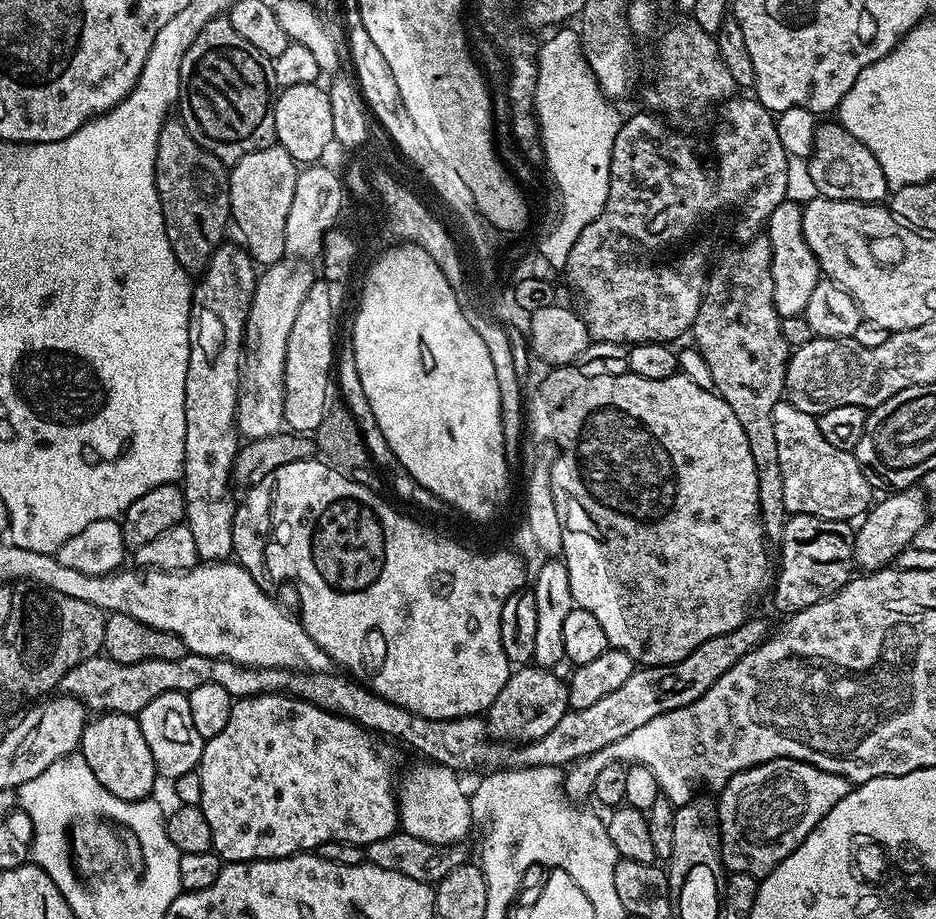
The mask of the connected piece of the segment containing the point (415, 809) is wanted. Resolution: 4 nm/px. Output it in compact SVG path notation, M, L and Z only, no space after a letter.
M419 762L398 780L398 807L400 828L414 838L422 838L431 844L456 846L468 836L474 825L472 801L469 793L460 785L461 777L453 768L431 762Z

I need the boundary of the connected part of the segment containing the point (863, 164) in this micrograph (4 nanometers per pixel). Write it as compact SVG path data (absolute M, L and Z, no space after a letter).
M838 122L819 129L812 155L807 161L808 176L819 195L831 200L857 200L863 204L884 204L889 199L890 189L878 158L854 138Z

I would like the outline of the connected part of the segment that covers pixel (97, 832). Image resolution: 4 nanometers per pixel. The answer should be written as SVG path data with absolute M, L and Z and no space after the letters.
M87 815L78 816L76 830L68 848L69 867L75 883L84 886L92 894L94 878L120 878L120 882L146 882L148 878L147 853L143 841L140 841L140 831L126 822L123 816Z

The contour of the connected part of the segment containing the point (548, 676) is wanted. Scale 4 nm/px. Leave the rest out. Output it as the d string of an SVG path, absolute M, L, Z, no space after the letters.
M520 666L509 675L506 686L502 686L502 694L494 698L488 707L486 723L489 733L501 742L527 742L537 740L570 711L568 706L568 685L563 679L556 677L555 671L537 666Z

